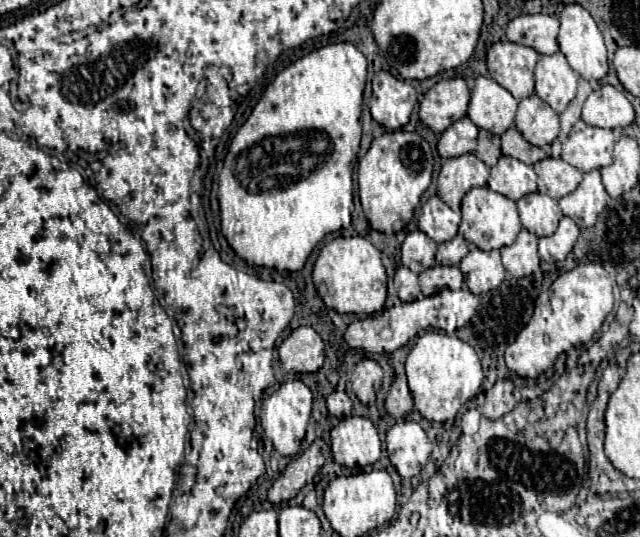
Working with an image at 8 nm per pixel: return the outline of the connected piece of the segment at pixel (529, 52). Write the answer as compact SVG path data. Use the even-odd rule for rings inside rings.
M497 42L487 52L489 76L493 76L497 84L505 84L517 100L533 94L533 70L537 60L539 54L533 48L515 42Z

